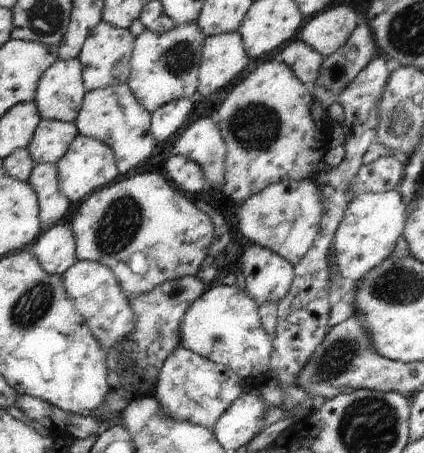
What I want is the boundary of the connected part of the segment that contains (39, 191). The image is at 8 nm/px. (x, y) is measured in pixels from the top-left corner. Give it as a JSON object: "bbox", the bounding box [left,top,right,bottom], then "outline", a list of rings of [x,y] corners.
{"bbox":[27,164,71,228],"outline":[[[36,164],[27,181],[36,196],[40,209],[40,222],[44,228],[62,222],[71,202],[62,194],[55,164]]]}

